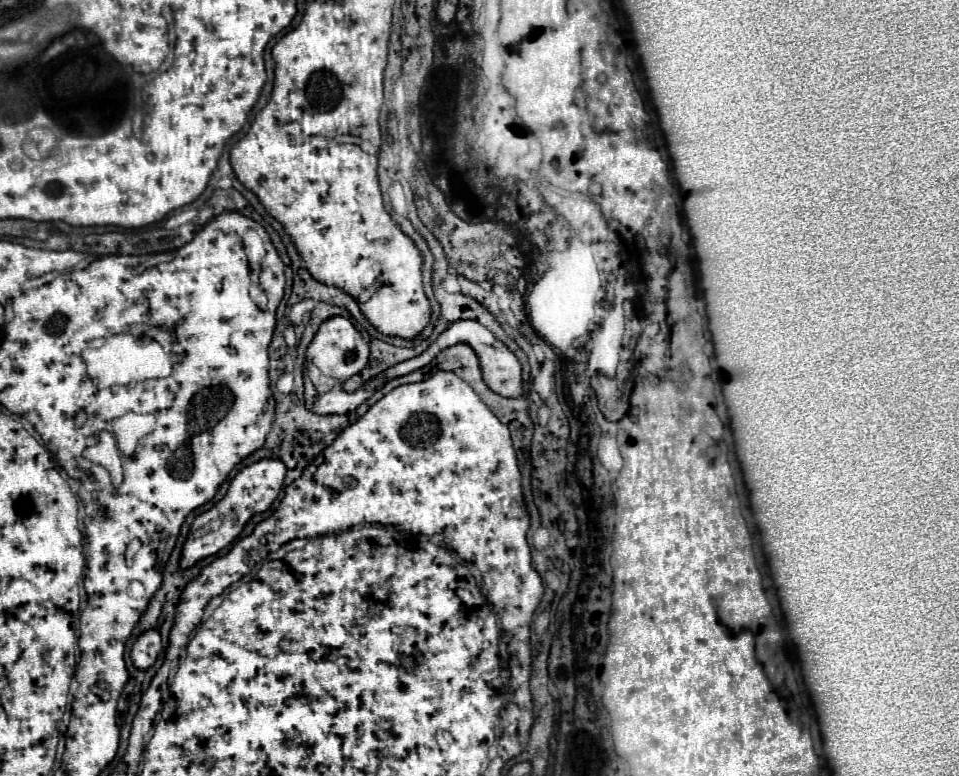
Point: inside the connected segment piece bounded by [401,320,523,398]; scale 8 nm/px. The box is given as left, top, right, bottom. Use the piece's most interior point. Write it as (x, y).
(502, 372)

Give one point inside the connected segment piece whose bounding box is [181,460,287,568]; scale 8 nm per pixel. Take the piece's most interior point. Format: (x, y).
(253, 490)

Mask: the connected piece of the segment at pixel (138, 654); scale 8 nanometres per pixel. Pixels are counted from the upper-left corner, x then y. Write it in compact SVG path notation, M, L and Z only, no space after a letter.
M147 630L143 636L137 638L137 642L133 644L131 650L131 658L133 664L139 670L147 670L153 666L153 662L157 660L157 656L161 654L163 646L161 646L161 636L157 630Z

